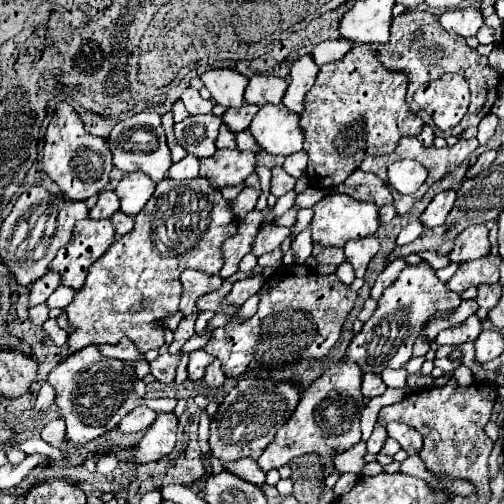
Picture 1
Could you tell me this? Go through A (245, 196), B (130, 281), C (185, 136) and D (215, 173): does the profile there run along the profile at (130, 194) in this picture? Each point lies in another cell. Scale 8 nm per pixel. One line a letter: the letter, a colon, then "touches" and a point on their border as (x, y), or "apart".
A: apart
B: touches (147, 200)
C: apart
D: apart

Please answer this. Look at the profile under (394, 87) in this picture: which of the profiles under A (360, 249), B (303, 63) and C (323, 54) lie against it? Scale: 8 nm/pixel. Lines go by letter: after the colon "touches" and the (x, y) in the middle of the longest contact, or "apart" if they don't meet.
A: apart
B: touches (308, 92)
C: touches (336, 59)

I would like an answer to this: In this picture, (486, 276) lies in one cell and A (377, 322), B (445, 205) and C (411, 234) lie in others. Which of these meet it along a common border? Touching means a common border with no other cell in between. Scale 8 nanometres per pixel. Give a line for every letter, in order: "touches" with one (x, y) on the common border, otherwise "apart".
A: touches (452, 289)
B: apart
C: apart

